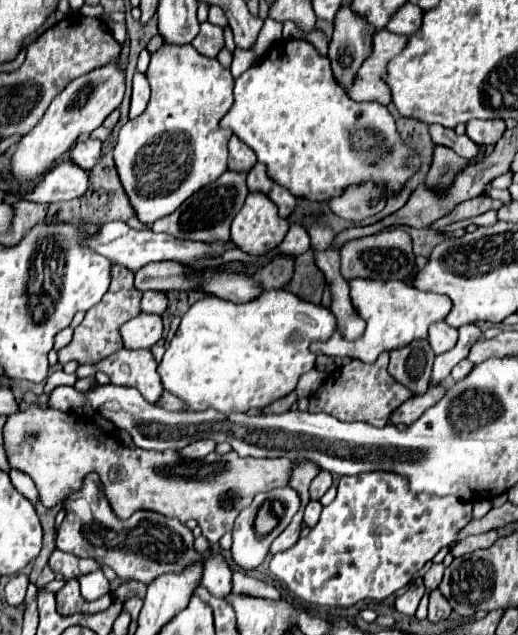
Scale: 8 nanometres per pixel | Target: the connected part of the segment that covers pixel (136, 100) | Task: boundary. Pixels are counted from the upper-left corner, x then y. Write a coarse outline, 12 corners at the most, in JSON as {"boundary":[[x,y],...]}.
{"boundary":[[135,72],[129,118],[143,114],[149,102],[145,74]]}

